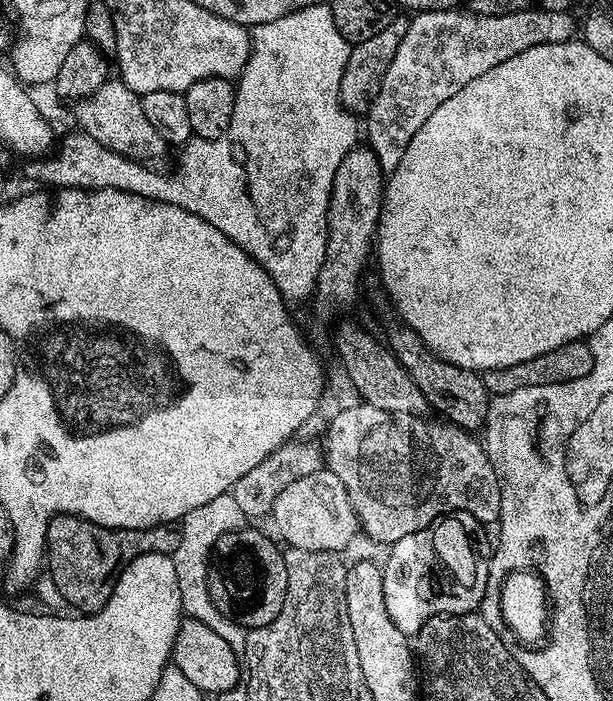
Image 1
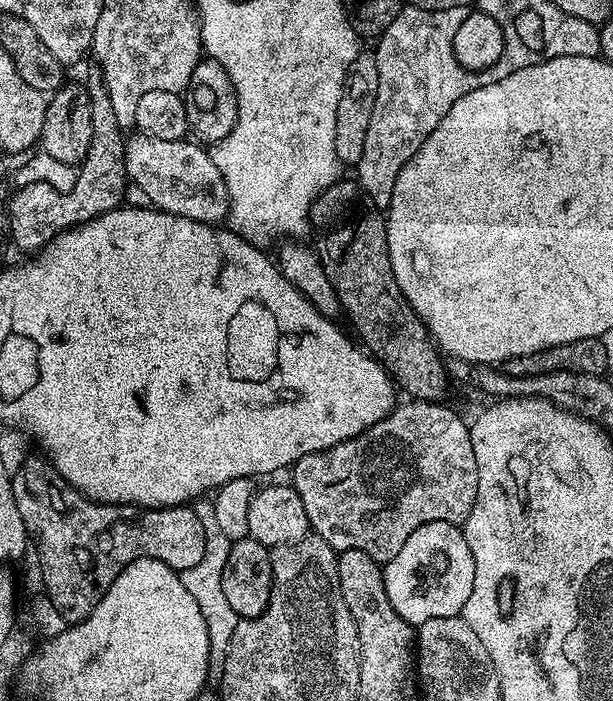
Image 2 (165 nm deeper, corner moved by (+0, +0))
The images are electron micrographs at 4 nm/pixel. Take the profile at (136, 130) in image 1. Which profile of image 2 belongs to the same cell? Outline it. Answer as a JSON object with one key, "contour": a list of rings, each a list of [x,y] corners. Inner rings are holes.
{"contour":[[[141,131],[135,135],[129,135],[126,140],[124,169],[129,181],[145,191],[153,207],[203,224],[217,225],[227,219],[229,191],[205,147],[188,138],[163,140]]]}

